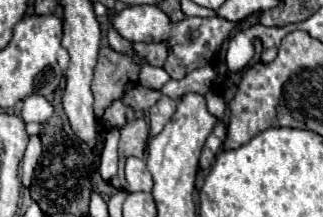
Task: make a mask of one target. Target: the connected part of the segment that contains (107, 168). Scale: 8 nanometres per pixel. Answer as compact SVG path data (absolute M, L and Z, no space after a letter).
M109 130L105 134L105 148L103 148L101 166L99 166L101 178L107 182L117 174L117 162L119 162L117 160L117 142L119 142L119 130Z

